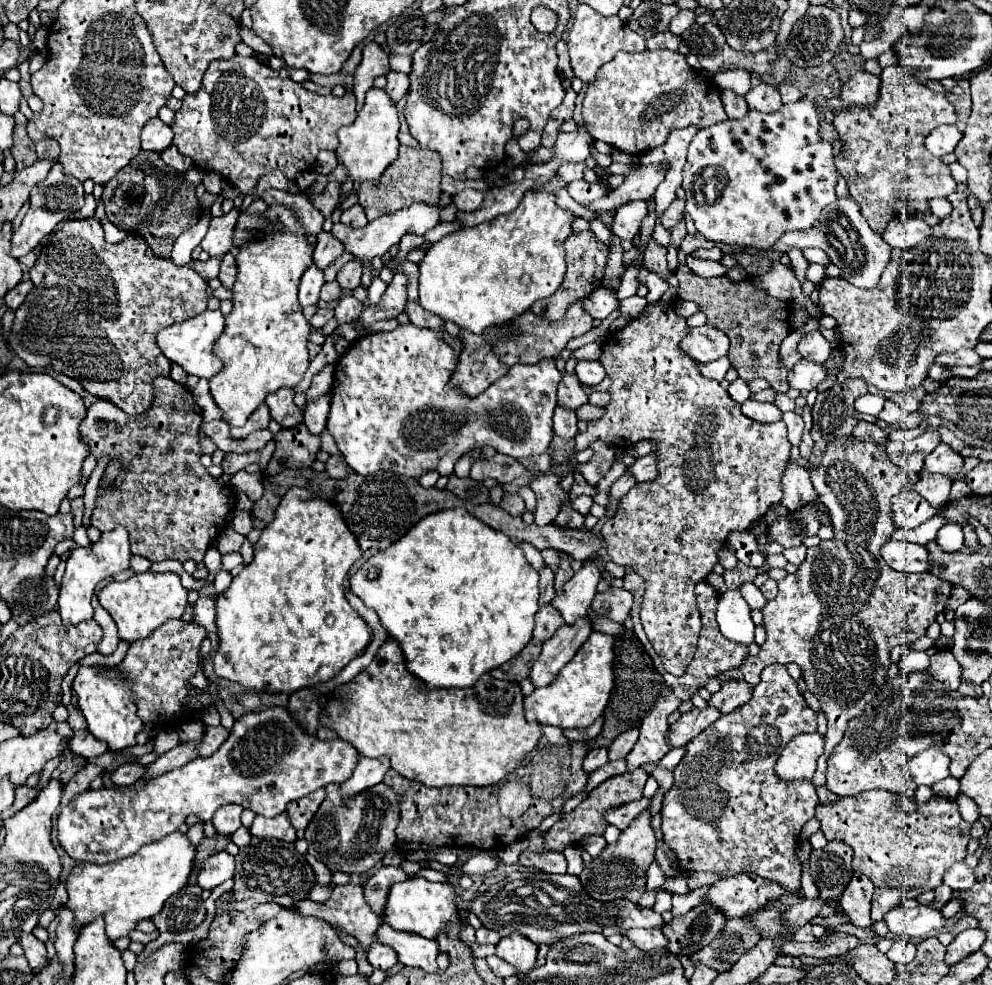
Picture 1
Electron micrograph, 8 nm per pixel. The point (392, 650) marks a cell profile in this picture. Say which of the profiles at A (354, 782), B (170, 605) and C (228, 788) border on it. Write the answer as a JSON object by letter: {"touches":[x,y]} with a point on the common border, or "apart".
{"A":{"touches":[379,756]},"B":"apart","C":{"touches":[351,744]}}

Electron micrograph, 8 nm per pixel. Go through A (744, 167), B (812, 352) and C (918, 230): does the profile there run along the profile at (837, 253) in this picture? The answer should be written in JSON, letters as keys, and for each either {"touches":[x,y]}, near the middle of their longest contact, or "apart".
{"A":{"touches":[791,231]},"B":"apart","C":{"touches":[887,241]}}

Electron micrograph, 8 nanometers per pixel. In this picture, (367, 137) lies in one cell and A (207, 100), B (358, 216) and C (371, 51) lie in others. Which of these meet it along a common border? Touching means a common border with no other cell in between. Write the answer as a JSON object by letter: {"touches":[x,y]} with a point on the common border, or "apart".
{"A":{"touches":[341,127]},"B":"apart","C":{"touches":[364,98]}}

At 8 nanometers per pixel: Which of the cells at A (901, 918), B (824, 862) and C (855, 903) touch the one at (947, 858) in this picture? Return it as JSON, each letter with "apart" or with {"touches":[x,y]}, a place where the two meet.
{"A":{"touches":[891,909]},"B":{"touches":[850,847]},"C":{"touches":[872,892]}}

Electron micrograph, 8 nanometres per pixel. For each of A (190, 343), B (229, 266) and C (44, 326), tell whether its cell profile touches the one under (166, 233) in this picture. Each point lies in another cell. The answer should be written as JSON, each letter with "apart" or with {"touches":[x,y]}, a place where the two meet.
{"A":"apart","B":"apart","C":{"touches":[149,245]}}

